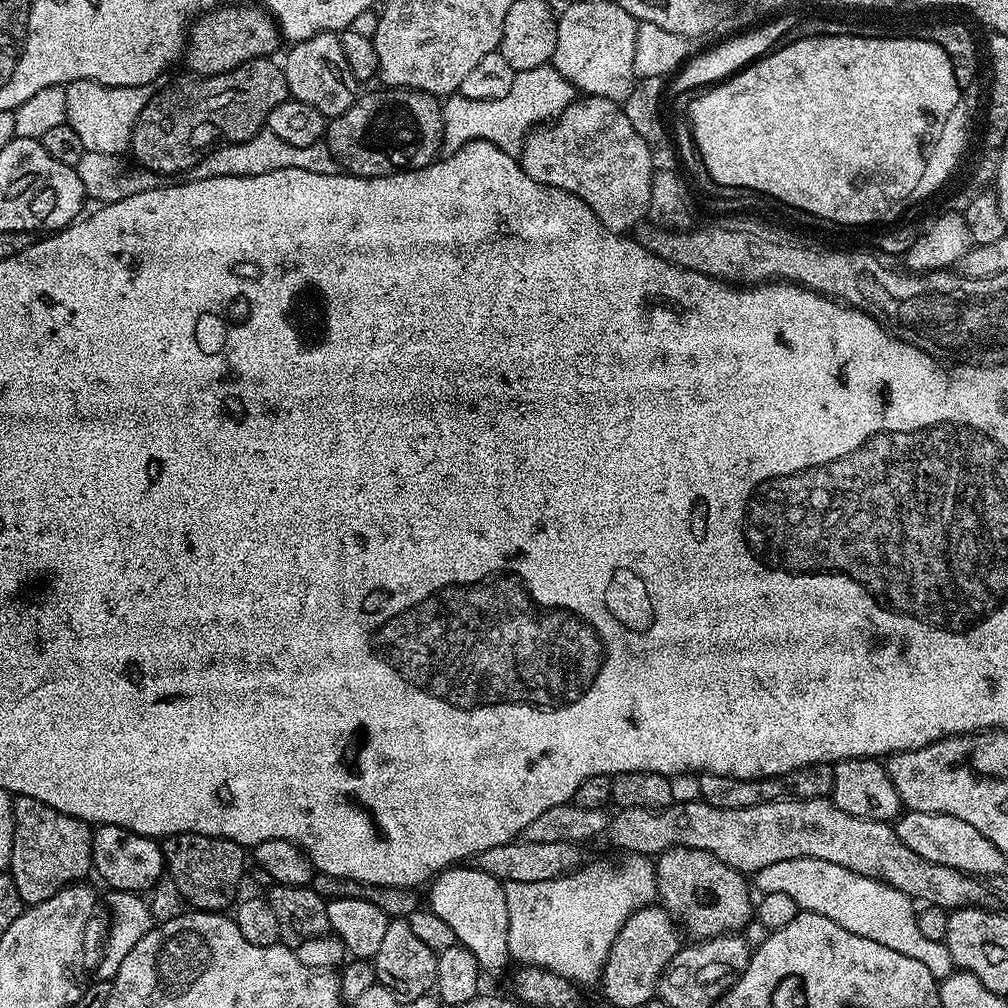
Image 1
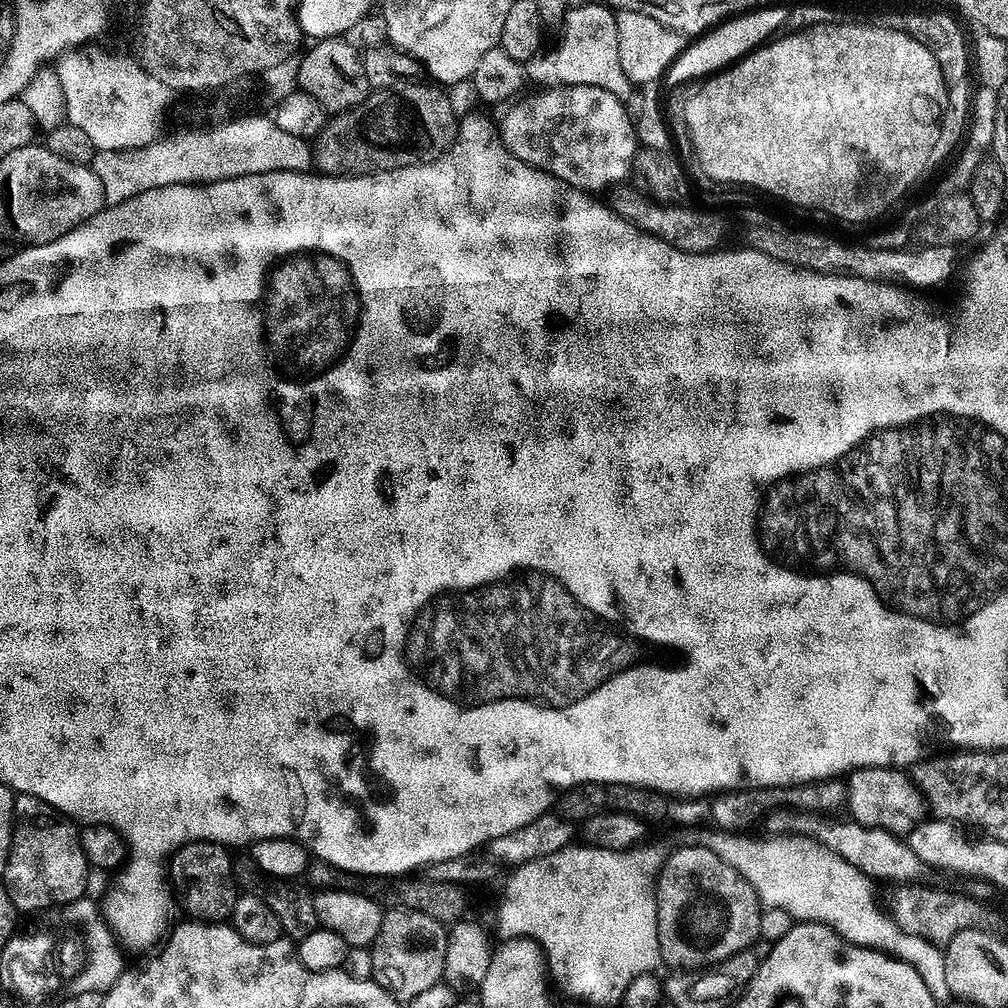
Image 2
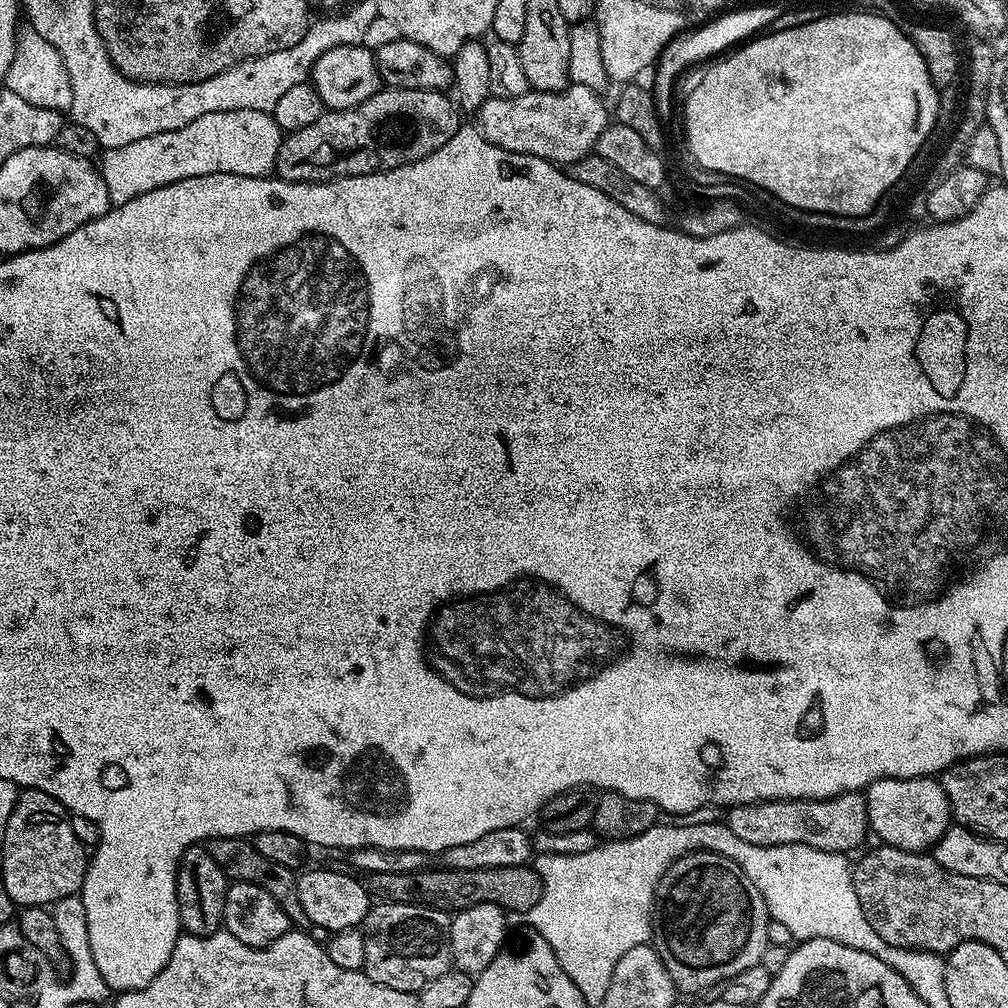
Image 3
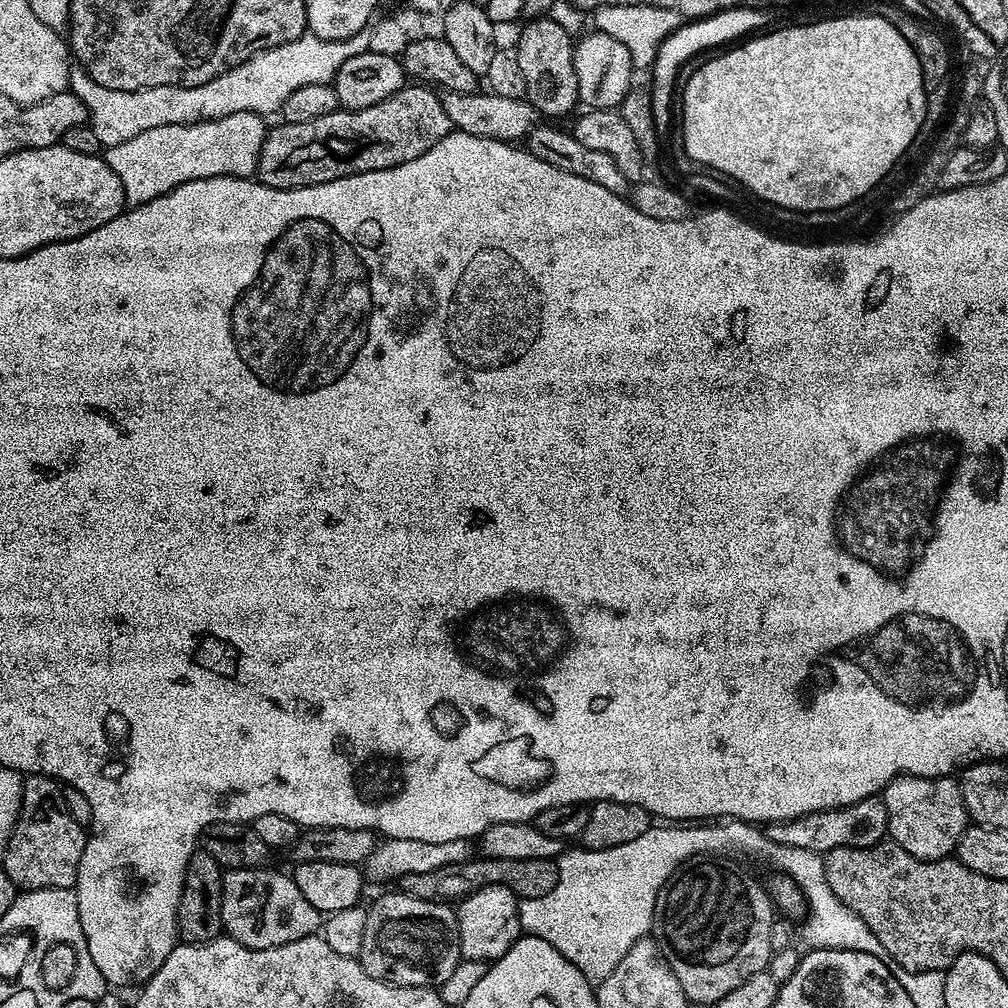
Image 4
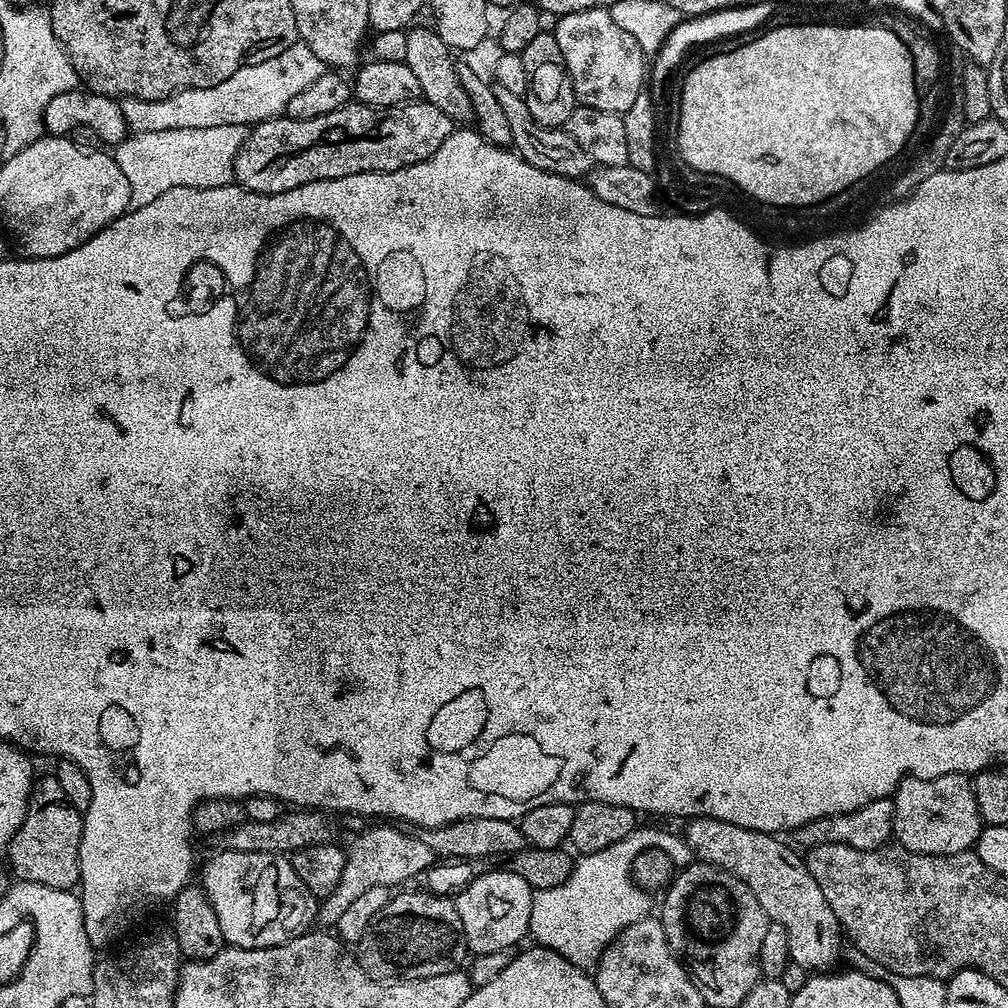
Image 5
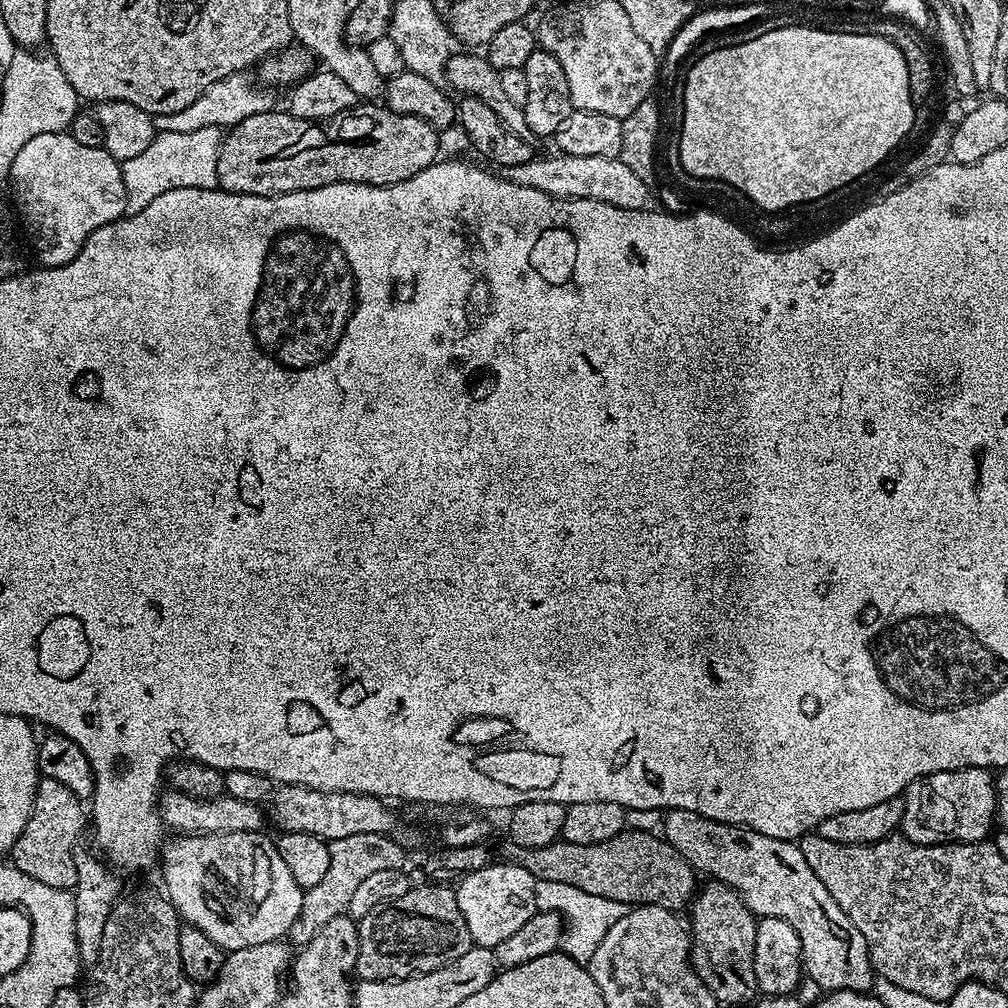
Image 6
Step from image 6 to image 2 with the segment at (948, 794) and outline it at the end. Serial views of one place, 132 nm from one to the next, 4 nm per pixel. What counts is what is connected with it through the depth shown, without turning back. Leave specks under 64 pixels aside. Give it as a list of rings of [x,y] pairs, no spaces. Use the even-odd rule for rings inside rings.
[[[858,768],[847,777],[848,803],[846,812],[857,824],[867,828],[881,828],[904,838],[925,819],[924,796],[916,788],[907,771],[890,768]]]

